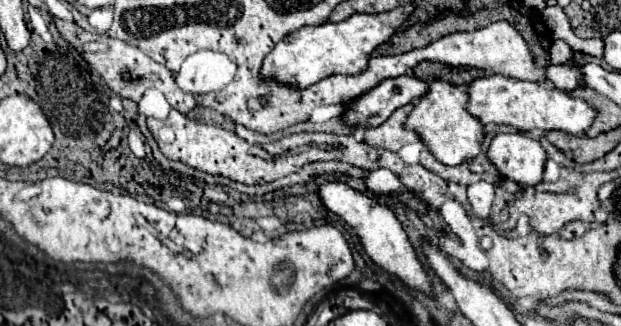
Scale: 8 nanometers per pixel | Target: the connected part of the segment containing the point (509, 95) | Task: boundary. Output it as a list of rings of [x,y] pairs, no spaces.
[[[494,74],[494,76],[484,76],[478,78],[470,84],[470,102],[468,102],[468,112],[476,116],[482,124],[508,124],[518,130],[562,130],[568,134],[582,136],[590,130],[594,118],[596,118],[596,108],[592,108],[588,102],[580,98],[572,98],[568,92],[558,90],[558,88],[548,88],[542,82],[528,82],[528,80],[516,80],[510,76]]]

